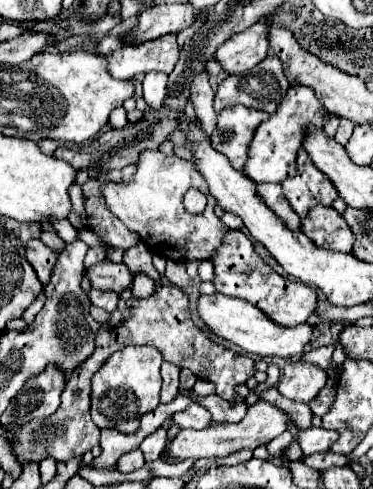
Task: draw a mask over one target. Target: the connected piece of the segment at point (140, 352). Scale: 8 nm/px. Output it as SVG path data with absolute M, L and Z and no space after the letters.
M128 345L112 353L104 361L104 365L92 375L92 421L100 429L112 427L122 433L134 433L138 429L140 417L158 405L158 393L162 387L161 365L162 355L152 345Z

